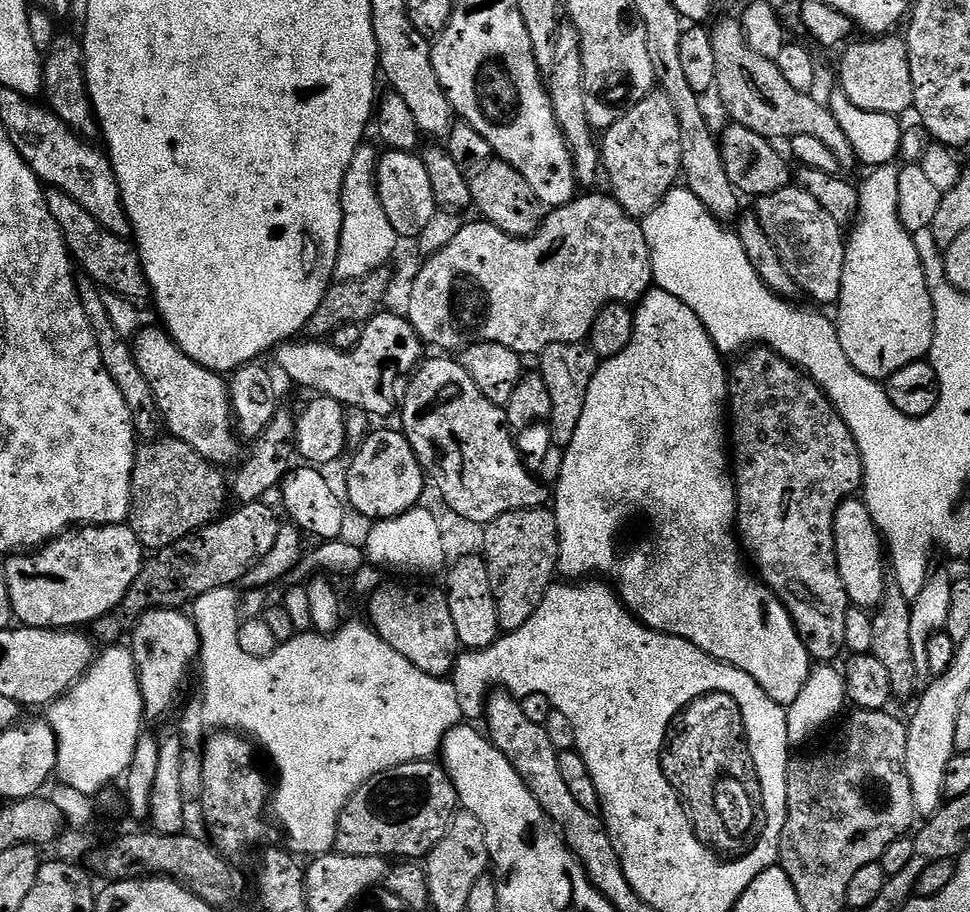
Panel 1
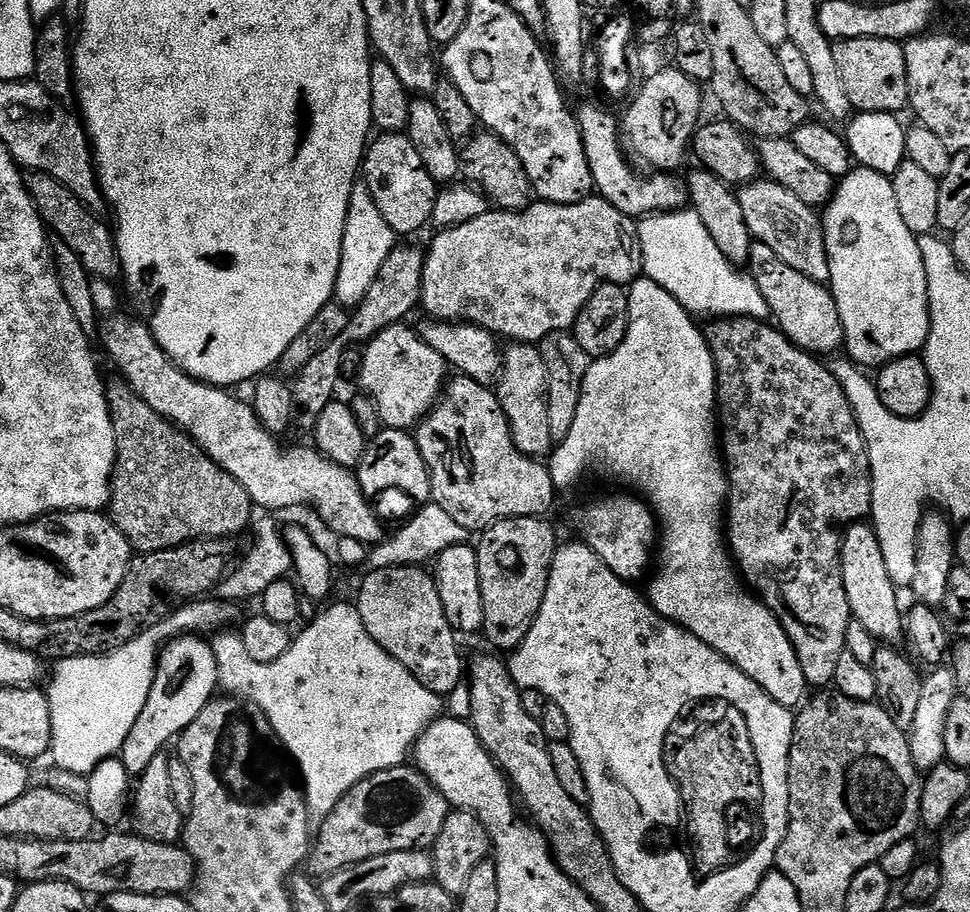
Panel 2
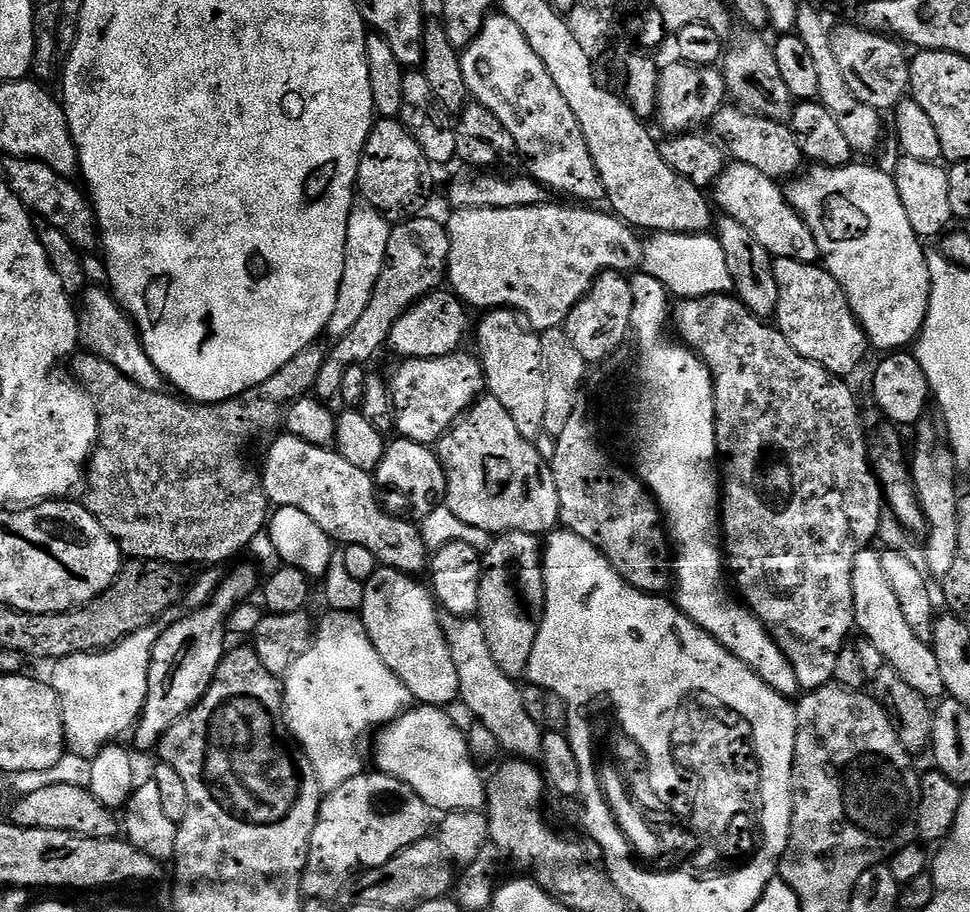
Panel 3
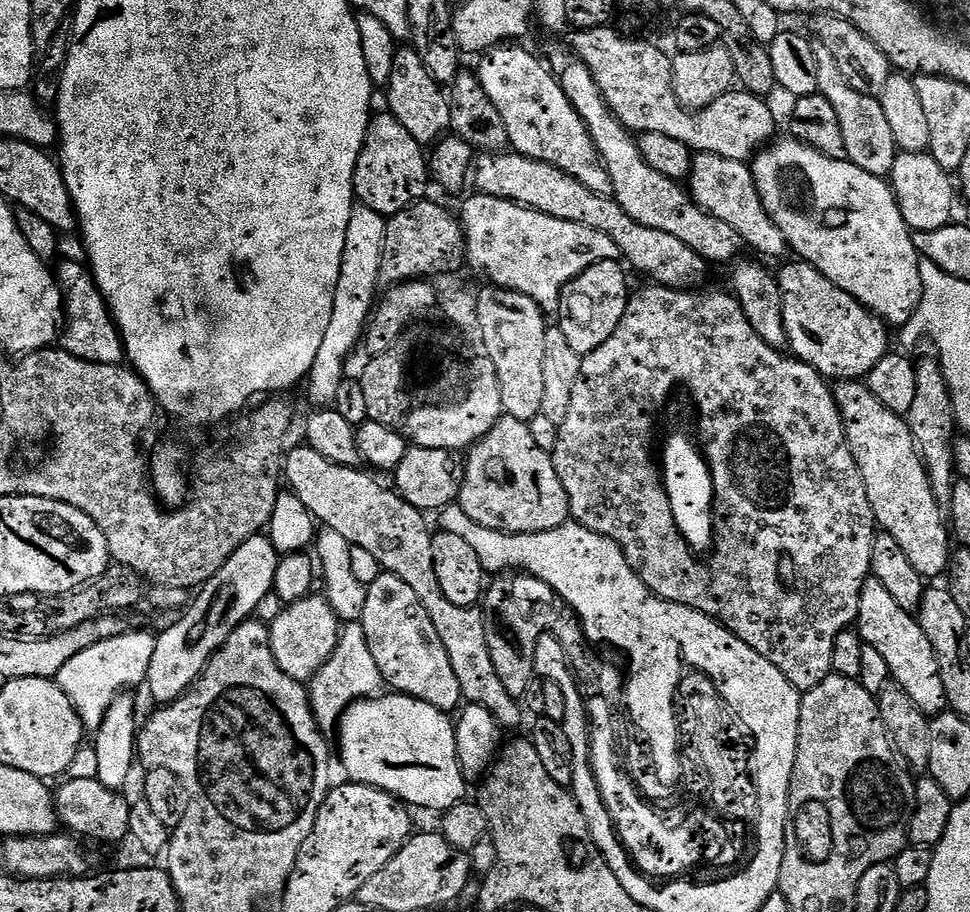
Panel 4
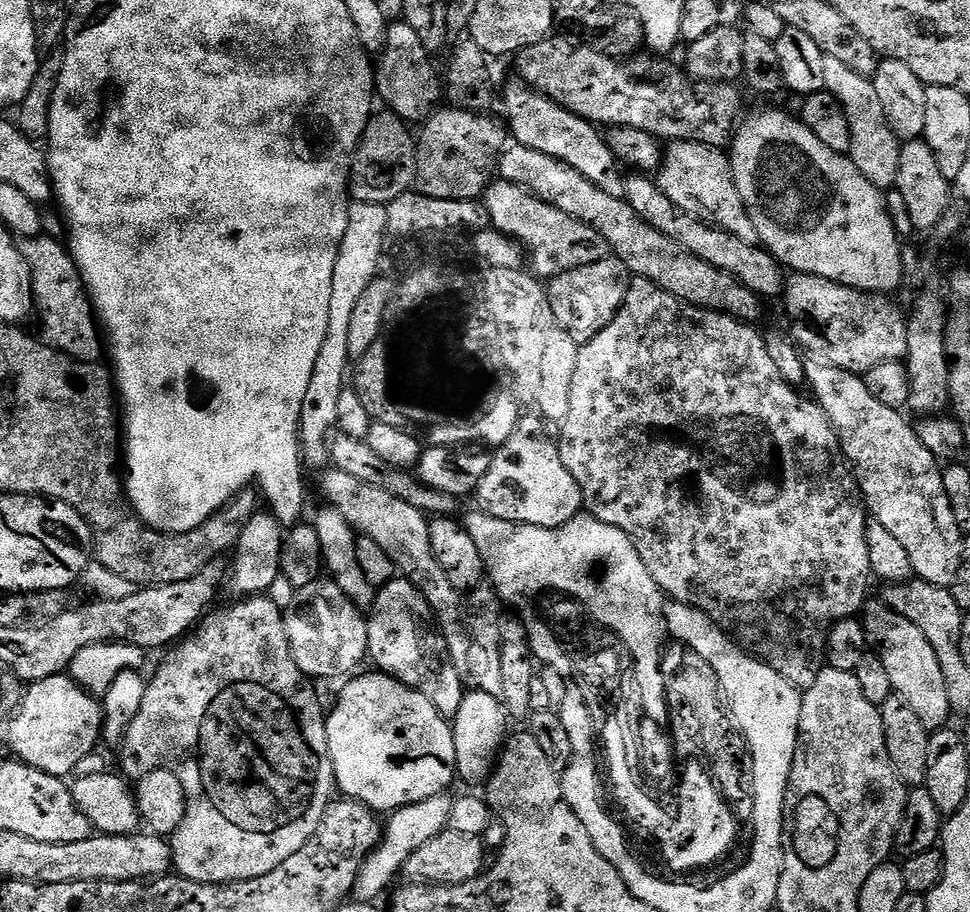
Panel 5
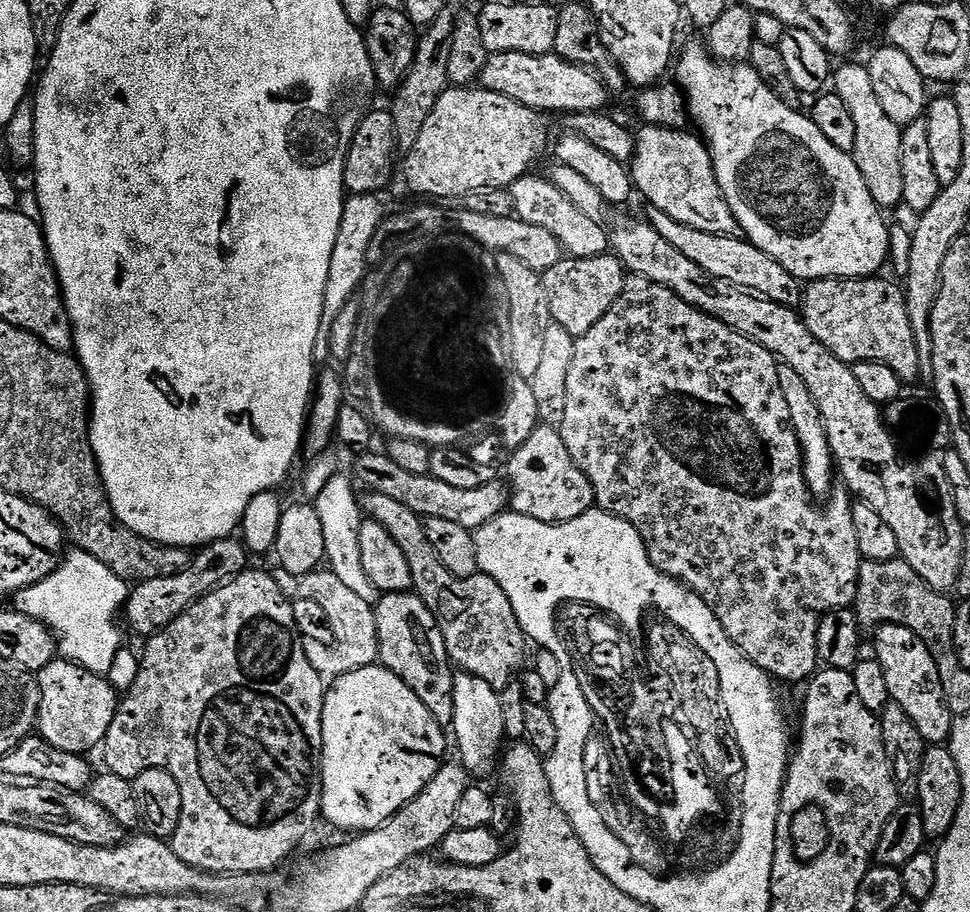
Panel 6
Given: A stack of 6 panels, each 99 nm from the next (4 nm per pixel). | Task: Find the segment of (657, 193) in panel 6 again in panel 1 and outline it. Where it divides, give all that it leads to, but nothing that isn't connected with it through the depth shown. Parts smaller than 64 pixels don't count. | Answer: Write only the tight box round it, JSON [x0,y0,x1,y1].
[754,186,846,305]

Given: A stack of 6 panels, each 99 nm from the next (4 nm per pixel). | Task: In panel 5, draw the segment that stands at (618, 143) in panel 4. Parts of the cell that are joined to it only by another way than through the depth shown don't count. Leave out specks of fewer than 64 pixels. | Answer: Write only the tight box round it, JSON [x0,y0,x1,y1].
[626,174,786,298]

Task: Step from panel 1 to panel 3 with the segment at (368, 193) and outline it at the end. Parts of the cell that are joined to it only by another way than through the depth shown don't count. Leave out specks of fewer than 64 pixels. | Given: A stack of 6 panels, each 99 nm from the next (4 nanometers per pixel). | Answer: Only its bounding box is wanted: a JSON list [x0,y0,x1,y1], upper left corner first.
[330,198,393,337]

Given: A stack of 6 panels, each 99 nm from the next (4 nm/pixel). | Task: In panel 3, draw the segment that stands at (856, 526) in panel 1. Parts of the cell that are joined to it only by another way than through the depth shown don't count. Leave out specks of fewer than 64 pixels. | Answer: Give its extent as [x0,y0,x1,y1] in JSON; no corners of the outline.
[852,546,945,702]

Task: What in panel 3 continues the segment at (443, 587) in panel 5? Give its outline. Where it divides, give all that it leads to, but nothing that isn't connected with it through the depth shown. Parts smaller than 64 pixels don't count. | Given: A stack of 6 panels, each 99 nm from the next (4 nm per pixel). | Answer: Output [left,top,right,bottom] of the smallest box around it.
[262,434,544,758]

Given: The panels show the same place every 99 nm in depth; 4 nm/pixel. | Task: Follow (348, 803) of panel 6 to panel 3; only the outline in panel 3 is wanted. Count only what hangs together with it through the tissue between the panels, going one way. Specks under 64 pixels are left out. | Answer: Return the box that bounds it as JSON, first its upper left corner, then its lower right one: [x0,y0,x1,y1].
[376,706,486,810]

